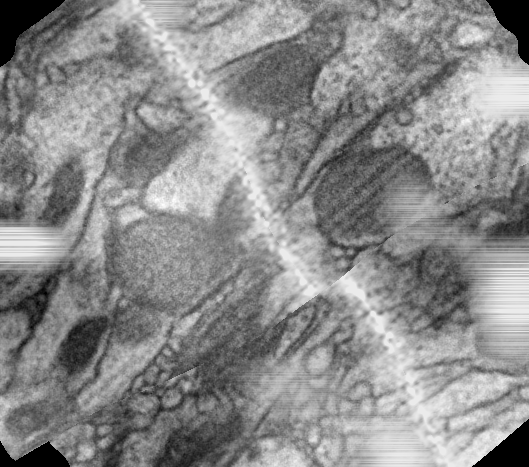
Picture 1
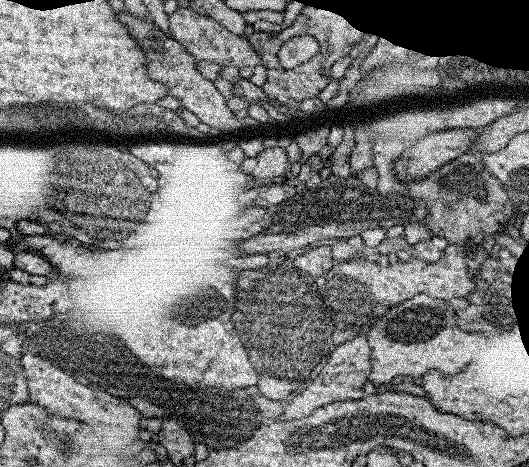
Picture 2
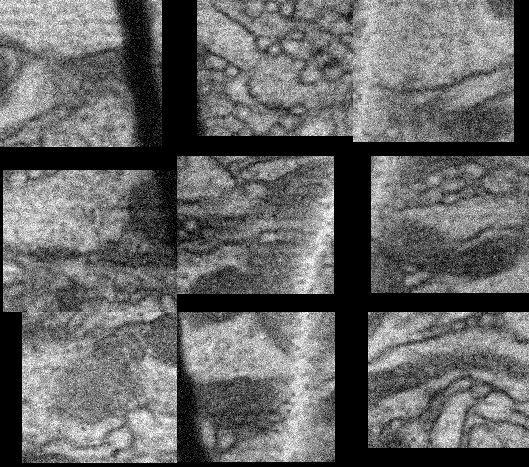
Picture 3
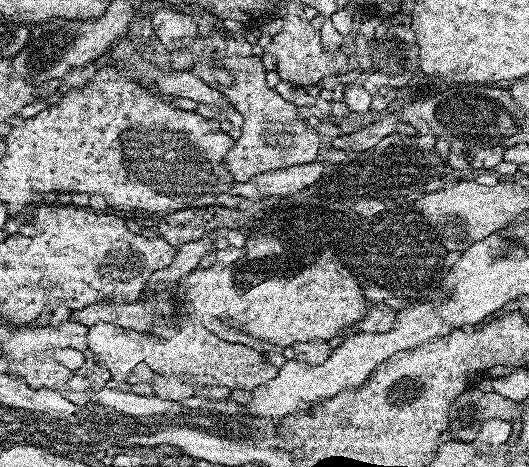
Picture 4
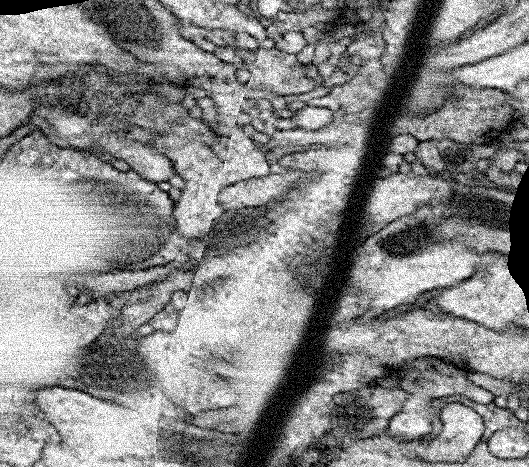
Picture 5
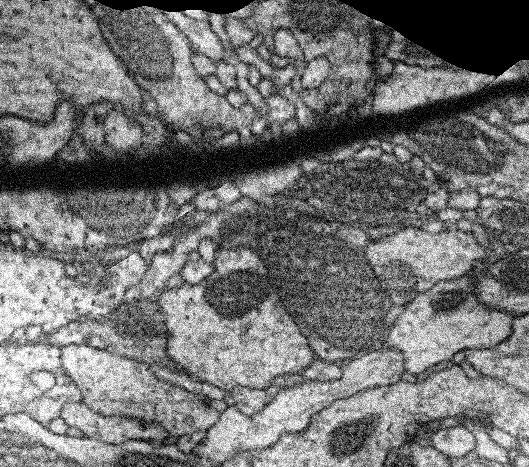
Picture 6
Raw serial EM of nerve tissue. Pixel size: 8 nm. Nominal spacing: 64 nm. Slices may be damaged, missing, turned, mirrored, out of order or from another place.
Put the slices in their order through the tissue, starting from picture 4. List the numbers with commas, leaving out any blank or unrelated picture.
4, 6, 5, 1, 3, 2

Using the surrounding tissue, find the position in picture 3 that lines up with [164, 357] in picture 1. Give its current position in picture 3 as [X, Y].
[407, 201]

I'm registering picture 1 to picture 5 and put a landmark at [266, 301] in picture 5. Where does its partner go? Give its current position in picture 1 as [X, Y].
[209, 181]

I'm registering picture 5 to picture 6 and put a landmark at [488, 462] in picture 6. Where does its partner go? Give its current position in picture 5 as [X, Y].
[469, 403]

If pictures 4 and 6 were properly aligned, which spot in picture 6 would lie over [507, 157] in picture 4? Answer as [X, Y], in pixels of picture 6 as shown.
[452, 202]

